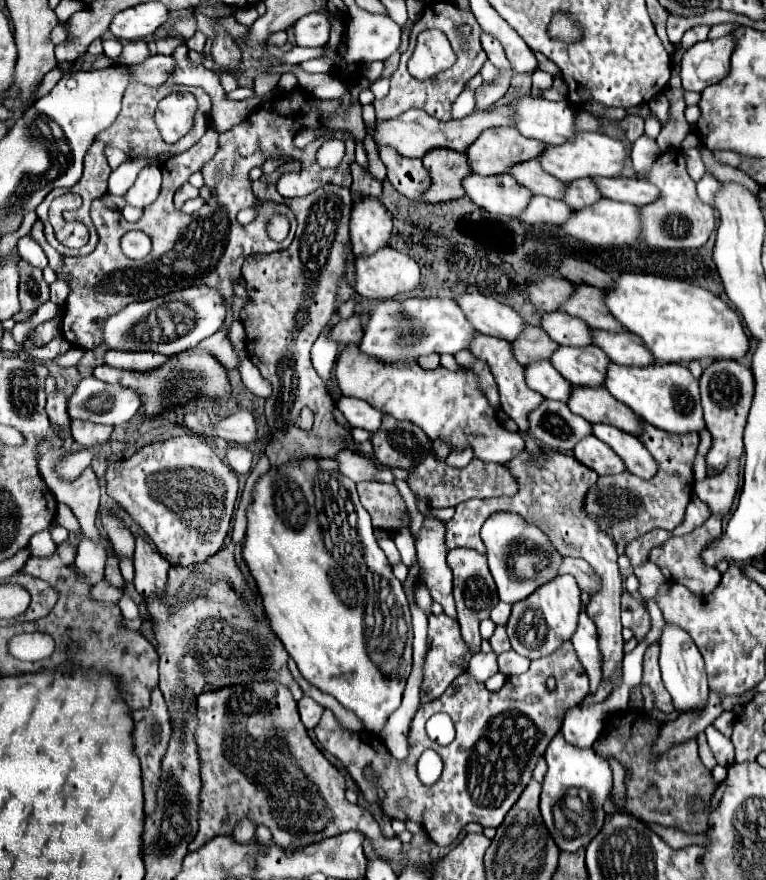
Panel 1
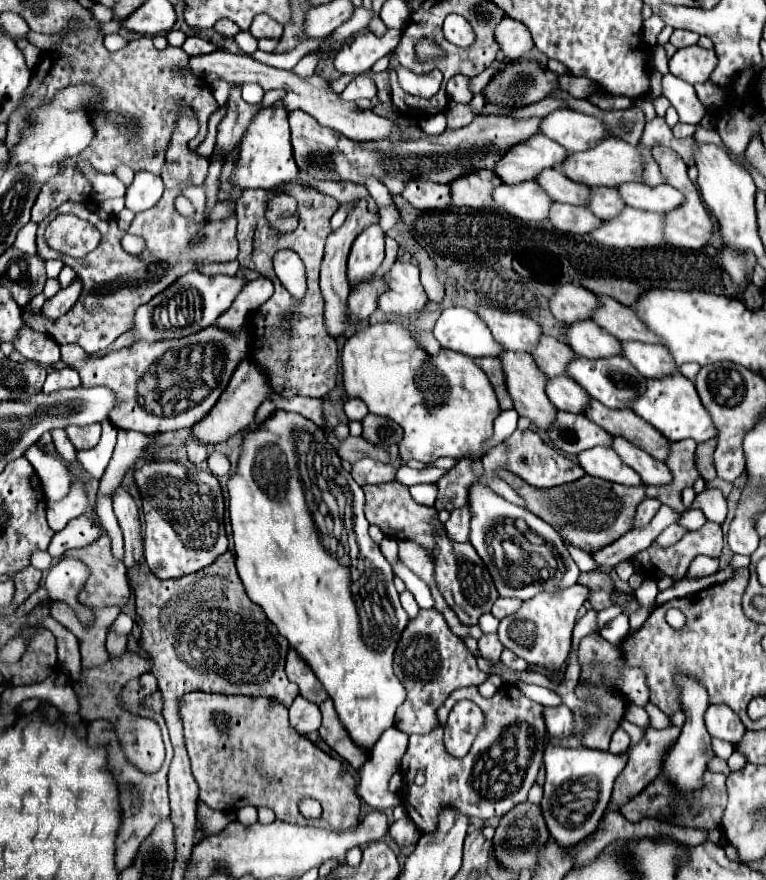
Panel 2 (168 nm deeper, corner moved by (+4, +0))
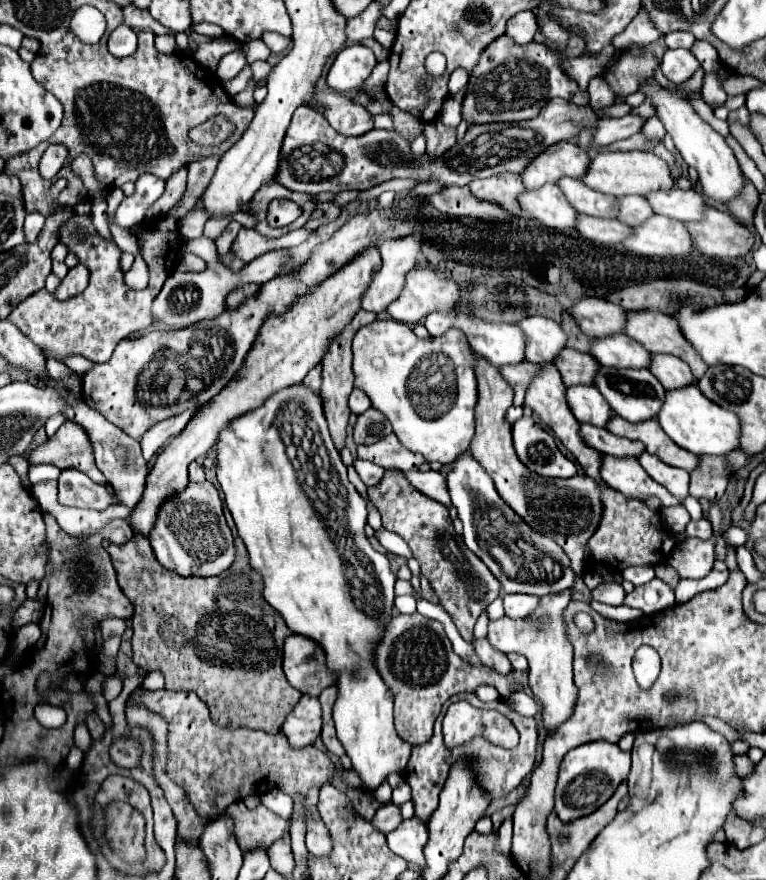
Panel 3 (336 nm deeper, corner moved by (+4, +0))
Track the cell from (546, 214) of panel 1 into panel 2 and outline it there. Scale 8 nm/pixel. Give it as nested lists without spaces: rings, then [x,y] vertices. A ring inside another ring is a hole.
[[[552,204],[548,220],[560,232],[574,232],[574,234],[590,234],[598,228],[600,218],[596,218],[584,206],[570,206],[570,204]]]

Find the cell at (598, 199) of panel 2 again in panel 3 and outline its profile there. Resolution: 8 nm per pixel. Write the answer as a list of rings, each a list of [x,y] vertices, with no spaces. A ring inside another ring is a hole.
[[[642,196],[618,198],[618,202],[620,202],[620,216],[618,216],[618,220],[628,224],[628,226],[640,226],[642,222],[646,222],[646,218],[654,216],[652,206]]]

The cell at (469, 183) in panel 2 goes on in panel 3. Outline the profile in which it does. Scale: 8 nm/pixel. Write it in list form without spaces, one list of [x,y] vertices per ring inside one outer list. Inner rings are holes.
[[[498,174],[492,178],[474,180],[470,182],[470,190],[480,200],[496,200],[514,216],[524,216],[524,210],[518,206],[518,194],[526,192],[520,174]]]

